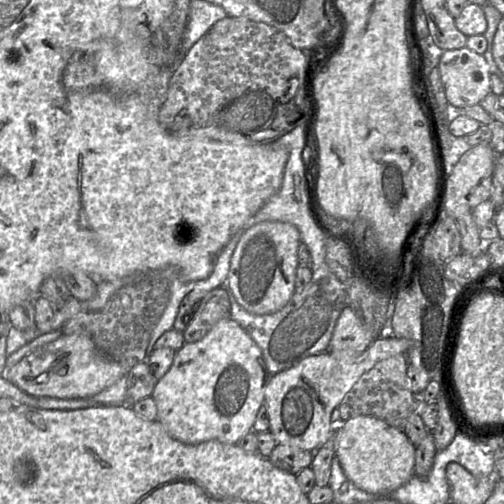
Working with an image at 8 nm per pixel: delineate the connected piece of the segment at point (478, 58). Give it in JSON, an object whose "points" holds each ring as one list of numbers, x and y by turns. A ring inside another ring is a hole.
{"points":[[467,47,444,51,437,66,447,100,453,107,480,104,492,91,489,65,484,55]]}

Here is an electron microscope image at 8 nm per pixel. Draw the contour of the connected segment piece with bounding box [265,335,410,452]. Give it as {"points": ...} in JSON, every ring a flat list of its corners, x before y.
{"points":[[380,335,360,355,322,352,303,359,296,366,272,376,265,390,269,431,277,444,316,452,332,437,336,427,331,414,356,381,376,363,397,354,406,354,410,340]]}

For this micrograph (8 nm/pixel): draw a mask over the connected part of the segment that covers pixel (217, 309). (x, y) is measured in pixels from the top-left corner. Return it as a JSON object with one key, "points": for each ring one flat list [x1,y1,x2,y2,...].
{"points":[[225,287,208,292,200,301,191,321,183,332,184,341,193,343,203,339,222,319,231,317,231,302]]}

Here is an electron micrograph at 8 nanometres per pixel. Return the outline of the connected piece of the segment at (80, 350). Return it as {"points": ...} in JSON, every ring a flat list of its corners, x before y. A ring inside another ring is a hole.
{"points":[[62,335,21,359,3,376,34,397,86,399,113,385,126,371,120,364,97,350,86,335]]}

